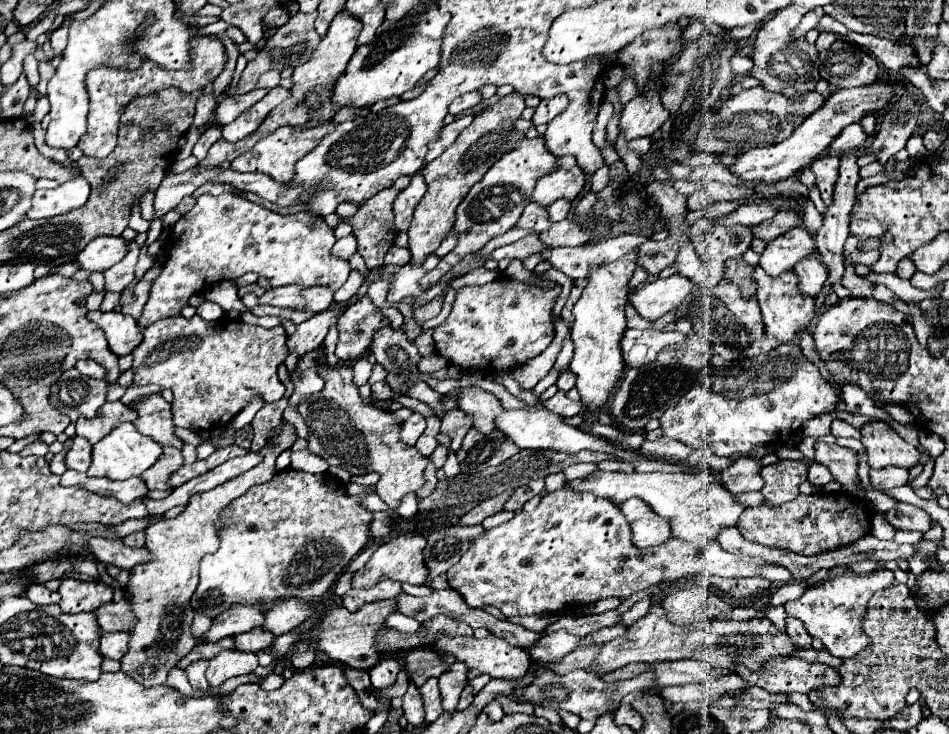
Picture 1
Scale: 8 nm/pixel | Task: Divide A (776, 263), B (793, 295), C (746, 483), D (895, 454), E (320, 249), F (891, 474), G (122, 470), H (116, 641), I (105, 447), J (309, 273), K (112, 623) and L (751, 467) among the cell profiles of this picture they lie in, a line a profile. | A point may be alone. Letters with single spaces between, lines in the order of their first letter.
A
B
C L
D
E J
F
G I
H
K

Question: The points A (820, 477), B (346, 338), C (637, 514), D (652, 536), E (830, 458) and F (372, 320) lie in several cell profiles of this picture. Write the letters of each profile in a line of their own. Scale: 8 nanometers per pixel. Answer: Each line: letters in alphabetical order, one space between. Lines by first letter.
A
B F
C D
E

